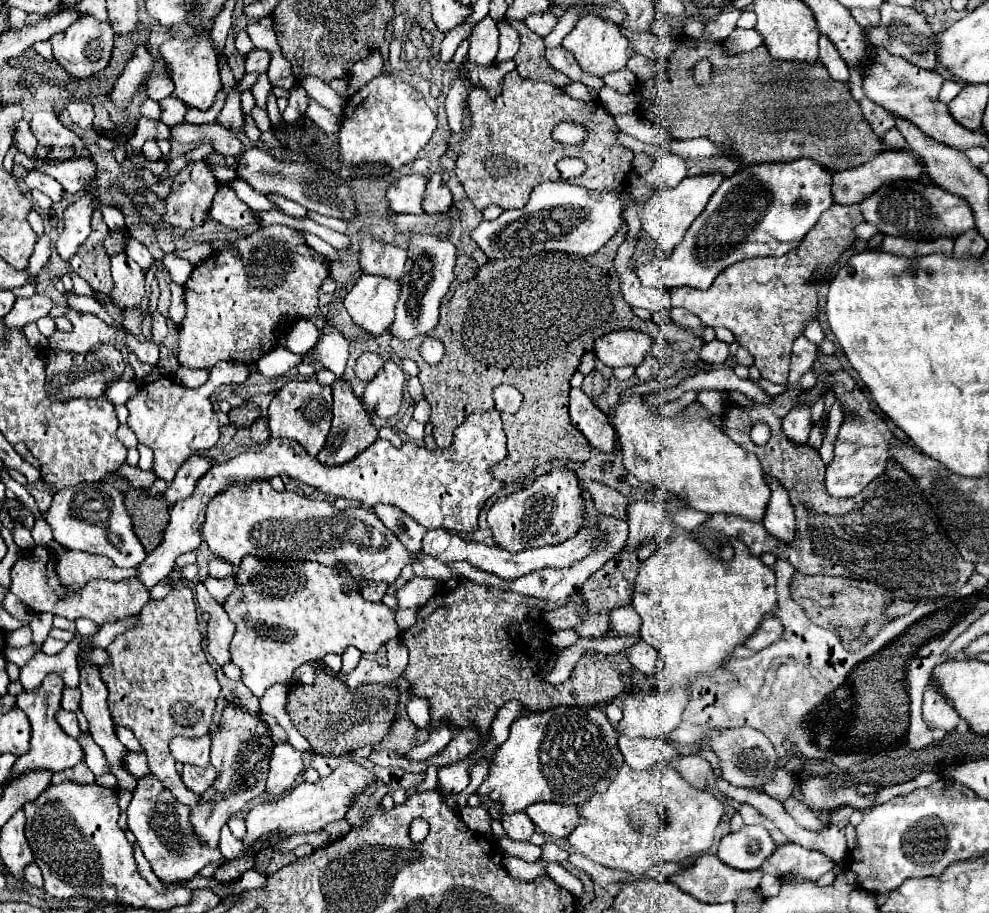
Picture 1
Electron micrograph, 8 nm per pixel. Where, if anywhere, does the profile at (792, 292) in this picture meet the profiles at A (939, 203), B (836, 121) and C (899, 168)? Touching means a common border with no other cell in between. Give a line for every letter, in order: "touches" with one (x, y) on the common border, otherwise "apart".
A: touches (861, 212)
B: apart
C: touches (846, 204)

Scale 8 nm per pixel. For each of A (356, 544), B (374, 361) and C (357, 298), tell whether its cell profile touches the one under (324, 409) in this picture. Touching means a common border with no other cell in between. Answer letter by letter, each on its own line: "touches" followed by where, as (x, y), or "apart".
A: apart
B: apart
C: apart

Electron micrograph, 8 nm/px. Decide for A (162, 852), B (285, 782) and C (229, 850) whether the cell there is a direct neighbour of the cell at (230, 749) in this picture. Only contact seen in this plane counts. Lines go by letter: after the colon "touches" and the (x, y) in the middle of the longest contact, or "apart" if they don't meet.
A: touches (195, 835)
B: touches (268, 766)
C: touches (219, 835)

